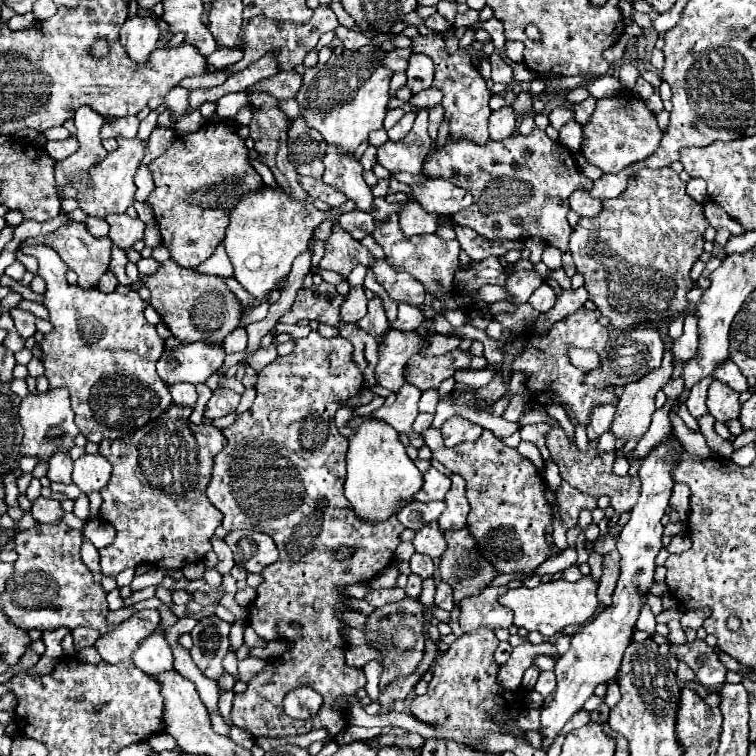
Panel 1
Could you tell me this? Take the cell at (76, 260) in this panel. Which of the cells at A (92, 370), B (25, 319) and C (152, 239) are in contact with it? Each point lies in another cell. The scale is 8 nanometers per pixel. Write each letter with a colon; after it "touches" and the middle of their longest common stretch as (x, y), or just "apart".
A: touches (50, 248)
B: apart
C: apart

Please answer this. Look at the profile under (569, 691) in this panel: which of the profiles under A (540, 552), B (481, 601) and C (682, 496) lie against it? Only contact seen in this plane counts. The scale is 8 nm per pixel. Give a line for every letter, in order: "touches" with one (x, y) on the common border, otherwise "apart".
A: apart
B: apart
C: touches (671, 493)

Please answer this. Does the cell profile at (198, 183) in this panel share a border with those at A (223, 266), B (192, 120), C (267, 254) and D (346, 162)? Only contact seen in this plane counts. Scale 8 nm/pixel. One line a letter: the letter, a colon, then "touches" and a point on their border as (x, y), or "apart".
A: touches (210, 256)
B: touches (192, 132)
C: touches (234, 205)
D: apart

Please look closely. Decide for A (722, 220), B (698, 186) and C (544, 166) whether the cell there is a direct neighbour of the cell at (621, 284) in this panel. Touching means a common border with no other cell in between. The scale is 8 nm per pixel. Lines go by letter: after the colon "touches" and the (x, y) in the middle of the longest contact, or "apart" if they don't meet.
A: touches (704, 215)
B: touches (690, 196)
C: touches (569, 251)

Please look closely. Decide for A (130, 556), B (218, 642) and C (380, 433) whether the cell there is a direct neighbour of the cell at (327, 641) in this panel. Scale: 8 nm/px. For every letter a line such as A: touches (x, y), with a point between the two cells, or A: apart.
A: touches (210, 479)
B: apart
C: touches (349, 500)

